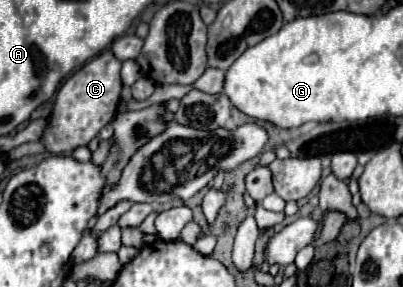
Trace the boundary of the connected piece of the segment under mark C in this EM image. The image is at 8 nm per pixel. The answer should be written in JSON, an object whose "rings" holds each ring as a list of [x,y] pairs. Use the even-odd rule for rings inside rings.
{"rings":[[[103,51],[95,59],[87,61],[77,73],[73,73],[57,91],[53,111],[47,119],[41,143],[45,151],[63,155],[71,153],[75,147],[87,145],[109,121],[113,121],[121,97],[121,63],[111,51]]]}

